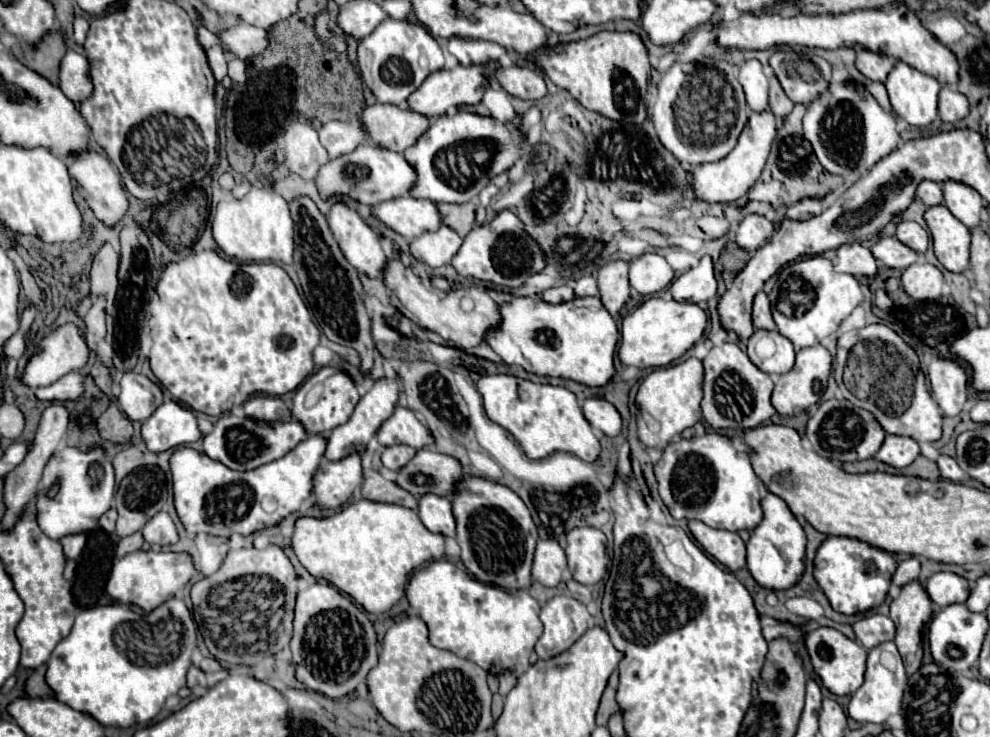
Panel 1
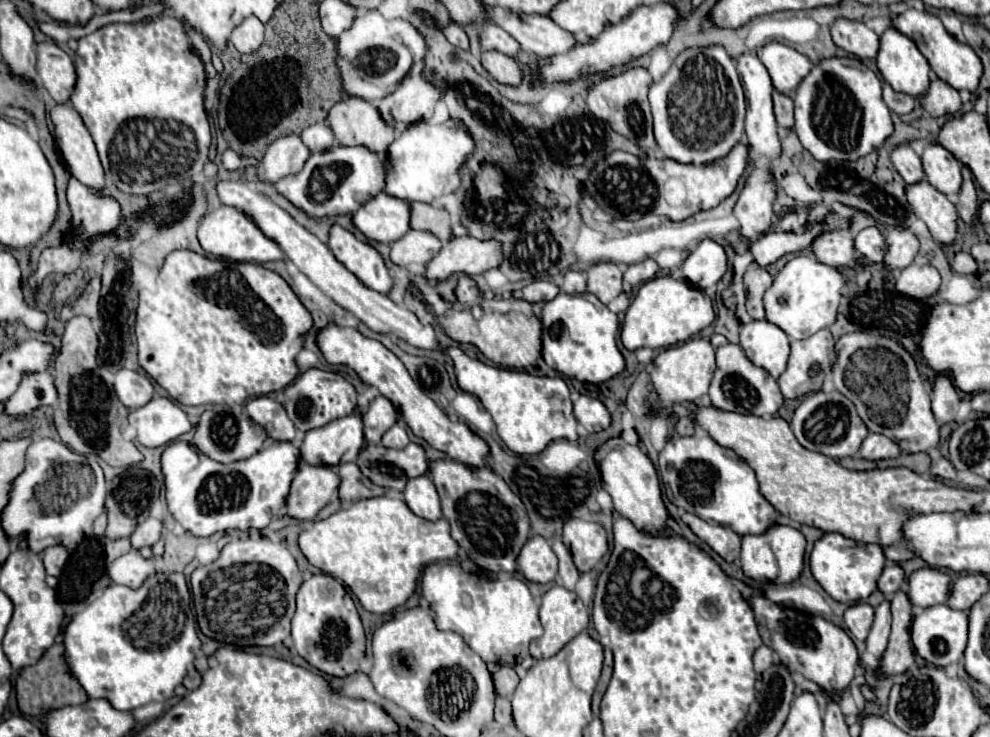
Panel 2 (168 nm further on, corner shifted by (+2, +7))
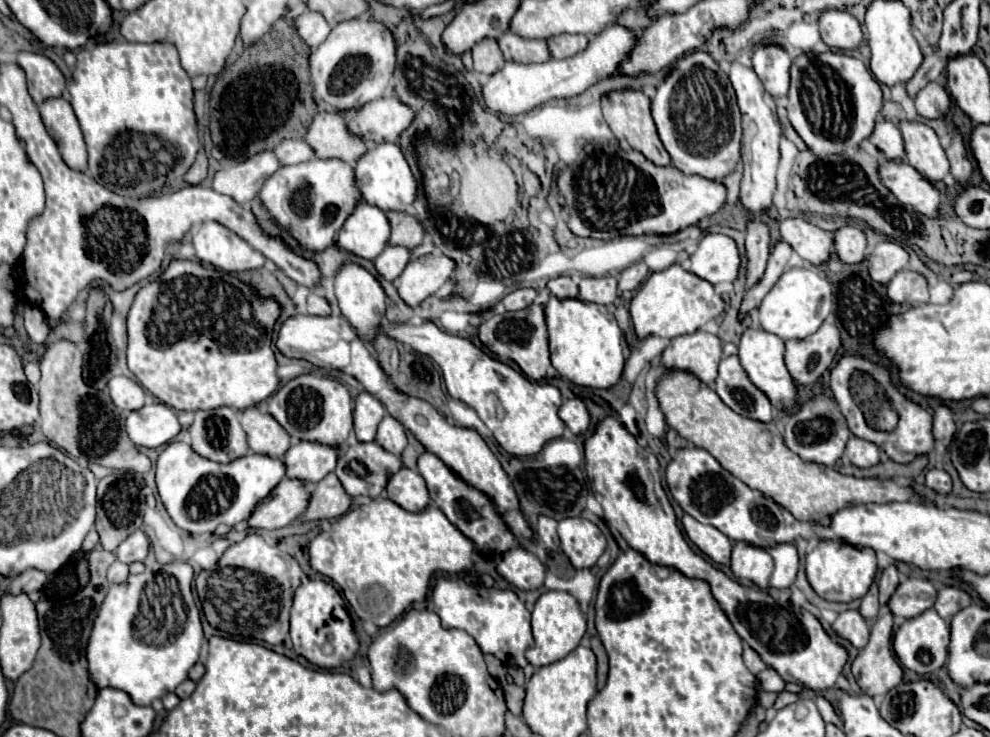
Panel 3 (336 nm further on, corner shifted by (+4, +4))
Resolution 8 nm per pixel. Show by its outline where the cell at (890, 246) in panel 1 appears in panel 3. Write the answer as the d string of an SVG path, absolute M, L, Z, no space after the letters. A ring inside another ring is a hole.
M841 227L835 231L835 253L843 263L861 263L867 257L867 237L859 227Z

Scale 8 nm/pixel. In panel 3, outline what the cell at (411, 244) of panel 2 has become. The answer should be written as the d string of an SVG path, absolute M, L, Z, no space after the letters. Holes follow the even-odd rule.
M387 245L383 253L375 259L375 267L381 277L385 277L387 281L395 281L409 261L411 249L403 249L401 245Z

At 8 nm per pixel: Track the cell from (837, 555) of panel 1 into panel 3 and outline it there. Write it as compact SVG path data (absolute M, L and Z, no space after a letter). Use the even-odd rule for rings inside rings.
M821 541L813 551L805 557L807 579L815 593L827 601L849 603L853 599L861 599L877 573L877 559L873 549L855 549L853 545L843 545L841 541Z

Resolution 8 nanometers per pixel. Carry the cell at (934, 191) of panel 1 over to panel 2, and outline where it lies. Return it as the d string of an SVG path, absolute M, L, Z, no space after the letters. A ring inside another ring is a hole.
M909 142L893 146L889 156L891 156L895 170L901 174L901 178L907 184L913 184L913 182L919 182L925 178L925 172L921 170L921 158L917 156L917 152L911 148Z

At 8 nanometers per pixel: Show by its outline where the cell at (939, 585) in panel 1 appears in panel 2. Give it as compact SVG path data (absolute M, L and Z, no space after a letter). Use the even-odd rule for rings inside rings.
M921 568L907 578L909 602L919 608L945 604L949 598L951 578L937 568Z

